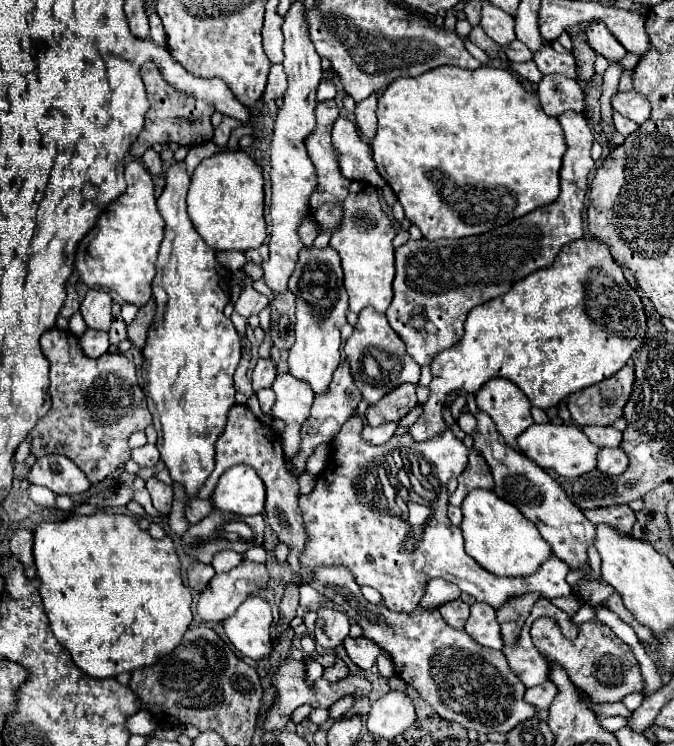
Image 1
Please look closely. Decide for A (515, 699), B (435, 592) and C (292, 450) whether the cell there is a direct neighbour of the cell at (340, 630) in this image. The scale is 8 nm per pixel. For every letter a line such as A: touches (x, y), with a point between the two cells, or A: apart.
A: touches (343, 611)
B: apart
C: apart

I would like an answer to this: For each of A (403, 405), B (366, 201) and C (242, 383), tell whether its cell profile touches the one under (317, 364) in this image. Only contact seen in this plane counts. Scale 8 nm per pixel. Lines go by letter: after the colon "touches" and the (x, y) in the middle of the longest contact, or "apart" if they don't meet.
A: apart
B: touches (342, 274)
C: apart

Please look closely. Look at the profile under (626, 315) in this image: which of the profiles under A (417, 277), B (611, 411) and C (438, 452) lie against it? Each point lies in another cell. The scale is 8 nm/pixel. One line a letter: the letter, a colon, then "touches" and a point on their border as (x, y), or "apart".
A: touches (502, 295)
B: touches (598, 382)
C: touches (426, 439)

